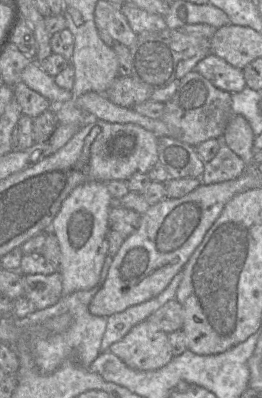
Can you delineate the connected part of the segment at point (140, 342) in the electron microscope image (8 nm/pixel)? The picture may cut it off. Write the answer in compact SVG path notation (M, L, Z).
M146 320L135 325L120 341L112 344L108 351L138 371L160 369L173 358L168 334Z

